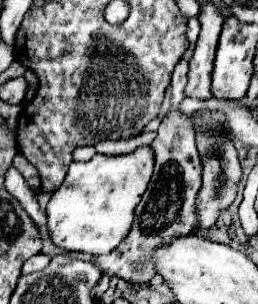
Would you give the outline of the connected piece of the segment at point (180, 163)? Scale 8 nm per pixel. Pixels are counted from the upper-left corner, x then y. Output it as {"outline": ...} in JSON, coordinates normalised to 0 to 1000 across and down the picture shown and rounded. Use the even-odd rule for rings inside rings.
{"outline":[[[667,362],[628,395],[628,414],[612,421],[605,461],[581,474],[581,493],[597,500],[597,572],[581,586],[574,625],[550,645],[550,664],[519,691],[519,737],[504,770],[473,789],[473,803],[403,842],[364,842],[372,868],[442,908],[465,908],[481,921],[512,928],[558,928],[574,934],[597,908],[589,868],[566,875],[566,855],[589,862],[589,829],[612,816],[612,803],[651,796],[682,776],[752,770],[767,743],[760,711],[760,651],[767,625],[783,612],[783,526],[760,493],[752,467],[752,428],[729,395],[729,382]],[[519,868],[543,875],[543,888],[519,888]]]}

